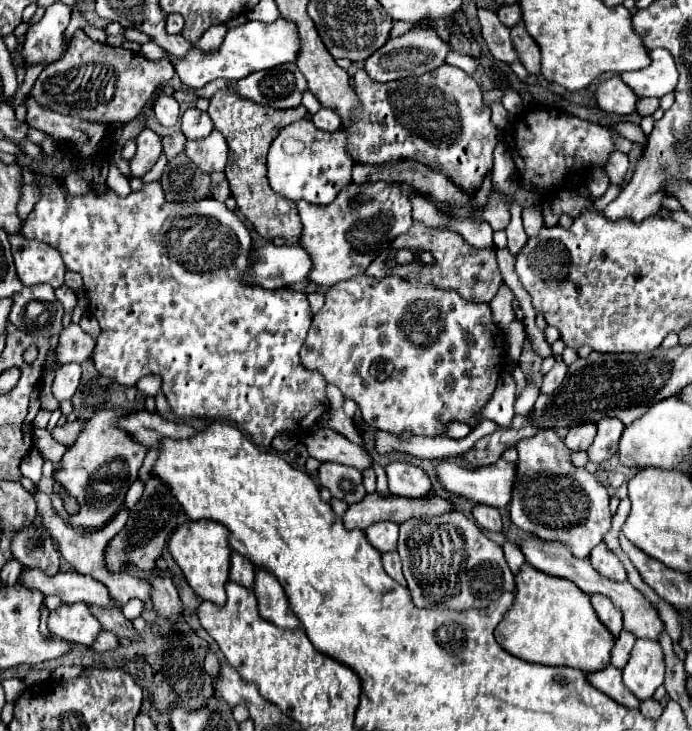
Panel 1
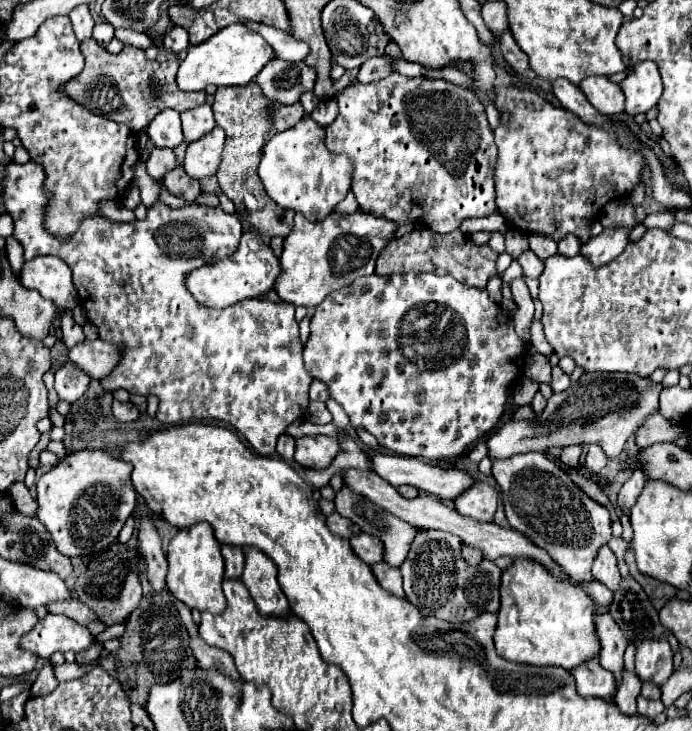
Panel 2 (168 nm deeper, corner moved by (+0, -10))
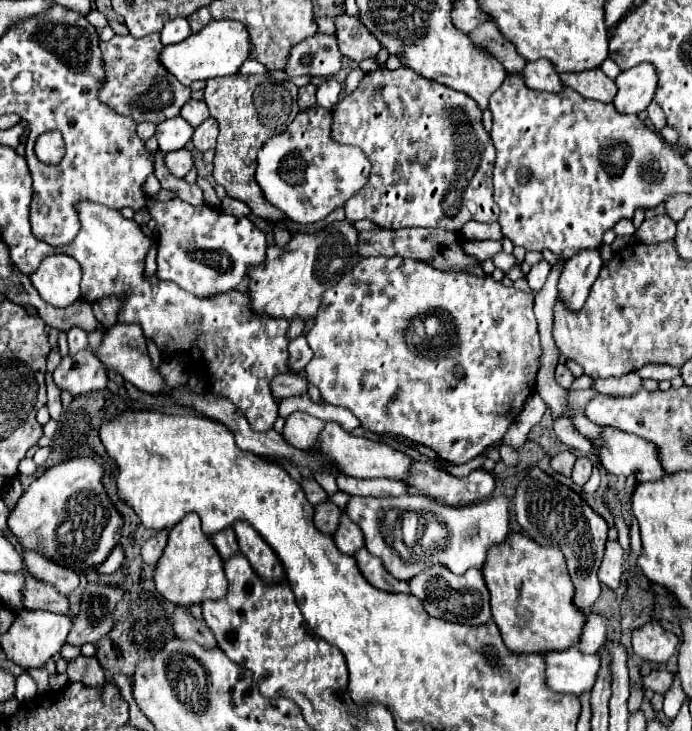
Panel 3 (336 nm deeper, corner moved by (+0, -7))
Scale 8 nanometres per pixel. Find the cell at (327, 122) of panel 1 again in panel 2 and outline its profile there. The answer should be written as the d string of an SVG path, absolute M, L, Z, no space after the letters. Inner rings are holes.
M324 99L318 103L318 107L310 113L312 119L316 119L316 123L320 123L322 127L328 127L328 123L332 123L332 119L336 119L338 115L338 103L336 99Z

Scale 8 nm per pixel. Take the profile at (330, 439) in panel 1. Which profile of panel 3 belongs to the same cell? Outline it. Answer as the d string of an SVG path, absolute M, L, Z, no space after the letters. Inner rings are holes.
M294 412L292 416L288 416L286 426L282 436L288 440L288 444L292 444L294 448L300 450L310 450L312 446L316 446L320 432L324 428L324 420L314 418L310 414L302 414L302 412Z

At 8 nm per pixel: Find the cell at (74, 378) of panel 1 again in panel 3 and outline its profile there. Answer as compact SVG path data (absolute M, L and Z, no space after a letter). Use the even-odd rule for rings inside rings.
M90 350L62 358L58 368L52 372L52 378L60 390L70 392L72 396L102 390L108 384L104 366Z

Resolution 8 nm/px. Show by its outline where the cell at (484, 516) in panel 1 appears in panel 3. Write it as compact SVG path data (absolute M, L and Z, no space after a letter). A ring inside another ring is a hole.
M416 460L414 464L408 486L414 486L422 494L440 500L442 504L474 504L482 498L490 498L494 492L494 478L486 470L474 470L464 478L456 478L450 472L438 470L424 460Z

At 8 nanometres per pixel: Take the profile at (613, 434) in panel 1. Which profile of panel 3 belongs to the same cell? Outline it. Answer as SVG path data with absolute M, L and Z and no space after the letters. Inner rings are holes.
M580 456L580 458L576 460L576 464L574 464L574 470L572 470L572 480L574 480L578 486L584 486L584 484L588 482L590 474L592 474L592 462L590 462L590 458Z

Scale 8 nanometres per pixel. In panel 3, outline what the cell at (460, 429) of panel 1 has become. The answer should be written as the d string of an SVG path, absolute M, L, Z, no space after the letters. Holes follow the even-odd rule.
M498 444L496 448L498 448L502 460L504 460L508 466L516 466L516 464L518 464L518 454L516 454L510 446L506 446L506 444Z

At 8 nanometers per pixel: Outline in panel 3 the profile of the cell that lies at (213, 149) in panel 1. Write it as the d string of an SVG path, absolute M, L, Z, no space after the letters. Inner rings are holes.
M208 118L194 130L192 144L198 152L206 152L210 148L216 148L216 138L218 138L218 122L214 118Z

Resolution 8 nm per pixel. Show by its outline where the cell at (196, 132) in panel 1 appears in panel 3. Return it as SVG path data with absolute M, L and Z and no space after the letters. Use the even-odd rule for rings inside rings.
M188 100L182 110L180 110L180 116L190 124L190 126L200 126L210 114L208 114L208 106L204 102L198 102L198 100Z

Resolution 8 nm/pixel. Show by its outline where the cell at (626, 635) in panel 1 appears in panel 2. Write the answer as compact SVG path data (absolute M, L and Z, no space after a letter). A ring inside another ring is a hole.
M624 671L624 683L616 693L616 705L624 715L636 715L636 697L640 695L640 679Z

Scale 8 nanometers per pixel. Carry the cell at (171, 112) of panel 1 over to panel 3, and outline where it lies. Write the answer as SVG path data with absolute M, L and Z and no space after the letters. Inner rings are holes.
M174 116L172 120L164 120L156 126L154 138L158 140L158 146L162 152L172 152L184 148L184 144L192 138L194 128L180 116Z

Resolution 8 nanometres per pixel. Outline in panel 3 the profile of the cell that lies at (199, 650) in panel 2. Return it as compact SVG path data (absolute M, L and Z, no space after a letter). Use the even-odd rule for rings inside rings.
M176 608L174 612L174 632L182 640L194 640L202 648L216 648L216 638L204 620L196 620L188 608Z

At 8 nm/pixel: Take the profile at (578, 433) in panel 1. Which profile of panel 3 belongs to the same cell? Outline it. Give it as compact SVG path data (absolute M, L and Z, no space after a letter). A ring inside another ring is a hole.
M558 452L554 458L552 458L552 468L564 476L570 476L572 472L572 466L574 466L574 452Z

